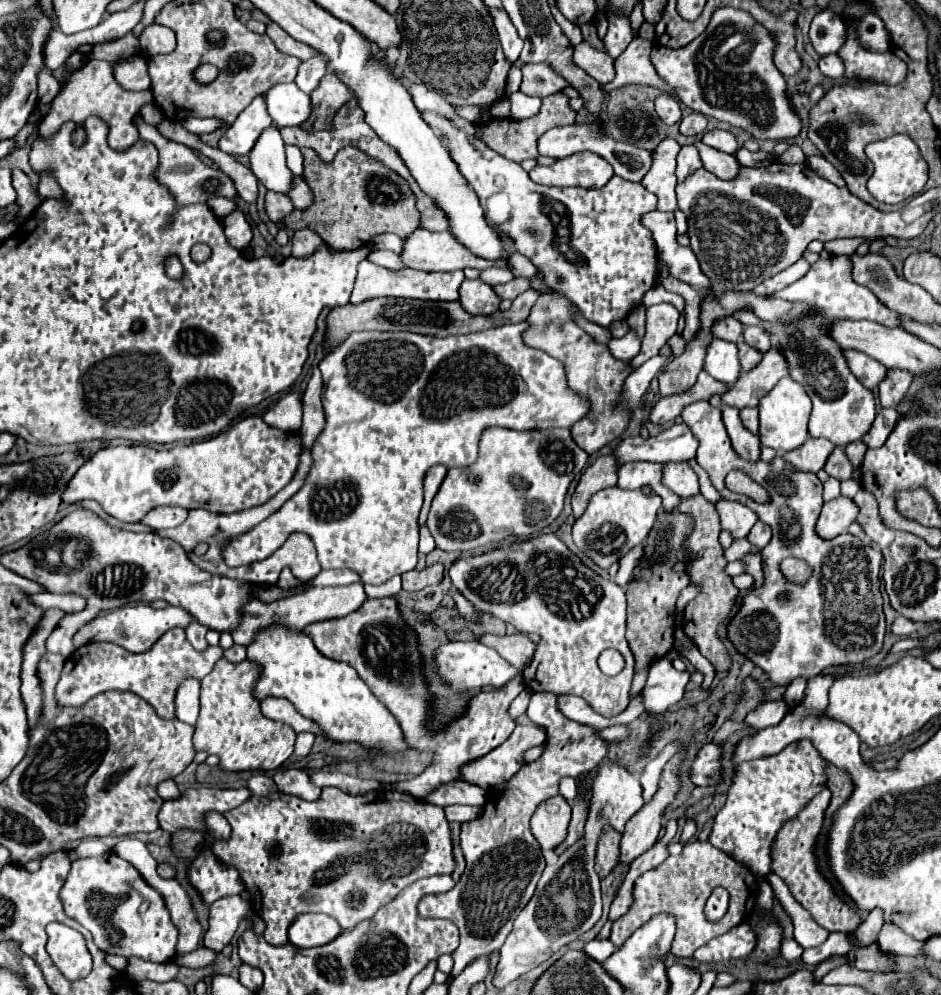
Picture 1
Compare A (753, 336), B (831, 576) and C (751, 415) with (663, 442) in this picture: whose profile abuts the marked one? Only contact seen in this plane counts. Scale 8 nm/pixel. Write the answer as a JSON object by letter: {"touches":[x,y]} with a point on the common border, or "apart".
{"A":"apart","B":{"touches":[694,435]},"C":"apart"}

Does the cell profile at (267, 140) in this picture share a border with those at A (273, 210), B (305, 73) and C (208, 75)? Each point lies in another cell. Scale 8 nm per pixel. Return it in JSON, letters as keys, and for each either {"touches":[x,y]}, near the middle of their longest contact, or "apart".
{"A":{"touches":[277,192]},"B":"apart","C":"apart"}

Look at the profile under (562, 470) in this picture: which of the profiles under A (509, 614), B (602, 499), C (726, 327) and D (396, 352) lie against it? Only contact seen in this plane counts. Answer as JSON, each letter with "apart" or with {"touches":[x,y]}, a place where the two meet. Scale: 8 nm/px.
{"A":{"touches":[525,538]},"B":"apart","C":"apart","D":{"touches":[509,429]}}

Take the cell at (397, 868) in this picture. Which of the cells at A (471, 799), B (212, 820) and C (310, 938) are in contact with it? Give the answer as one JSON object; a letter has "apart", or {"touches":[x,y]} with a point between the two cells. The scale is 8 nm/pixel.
{"A":{"touches":[434,804]},"B":{"touches":[230,829]},"C":{"touches":[314,912]}}

